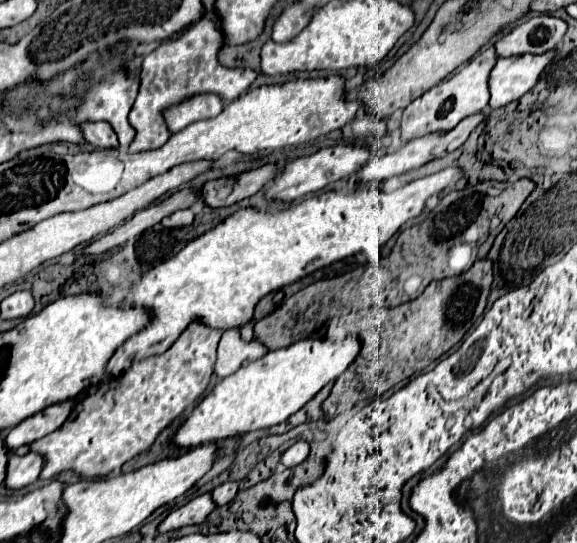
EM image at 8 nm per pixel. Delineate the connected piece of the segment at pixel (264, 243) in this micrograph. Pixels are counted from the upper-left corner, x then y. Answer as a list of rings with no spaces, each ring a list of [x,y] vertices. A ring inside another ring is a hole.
[[[450,166],[432,176],[412,180],[392,194],[384,194],[376,186],[358,188],[348,196],[328,190],[308,196],[286,210],[258,210],[248,206],[230,214],[224,222],[192,240],[180,254],[154,266],[138,280],[128,294],[128,302],[150,308],[152,322],[116,350],[106,366],[106,374],[120,376],[132,362],[166,352],[192,318],[200,318],[220,330],[244,326],[252,320],[256,302],[264,294],[280,290],[336,260],[348,258],[368,244],[388,242],[404,222],[424,212],[426,200],[432,194],[442,192],[460,178],[462,168]]]

